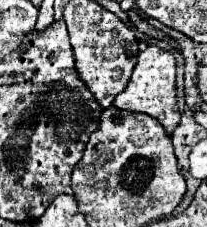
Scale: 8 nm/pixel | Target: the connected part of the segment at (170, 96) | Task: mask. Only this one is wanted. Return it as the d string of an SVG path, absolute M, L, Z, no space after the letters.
M149 45L137 55L137 65L131 73L129 85L125 87L123 93L119 93L113 101L115 107L125 109L125 111L137 111L137 113L147 113L165 127L167 133L173 133L173 129L179 123L179 109L177 109L177 91L175 91L175 59L171 53Z

